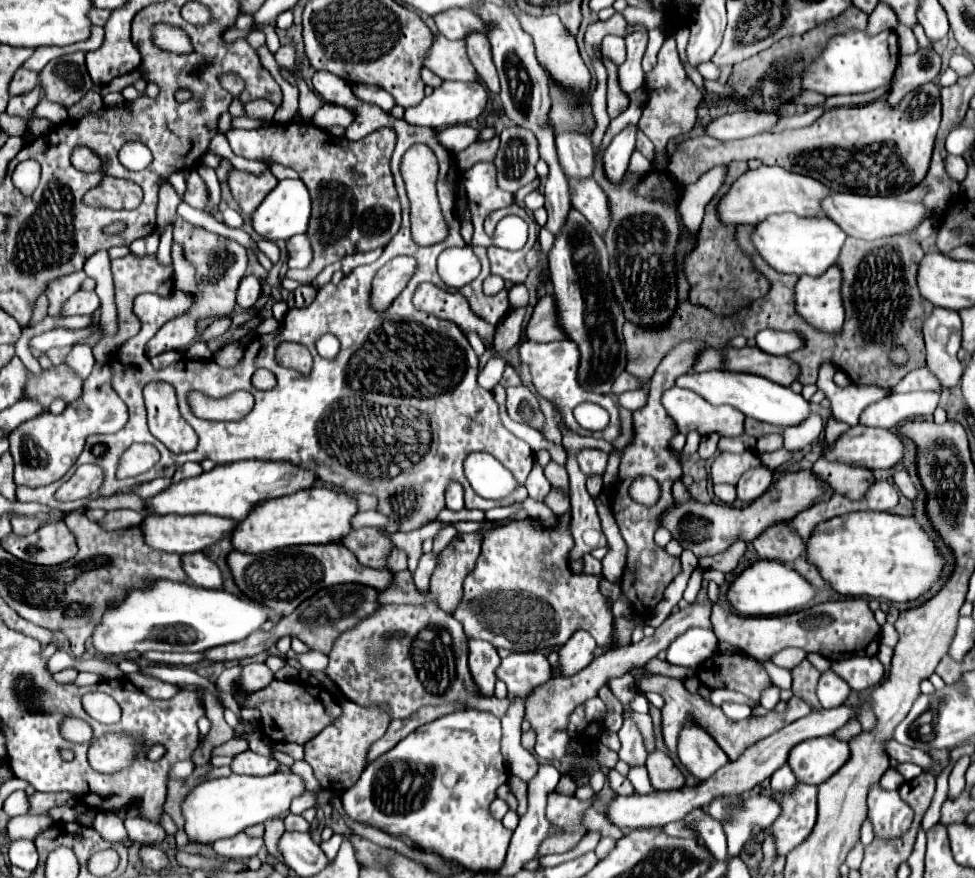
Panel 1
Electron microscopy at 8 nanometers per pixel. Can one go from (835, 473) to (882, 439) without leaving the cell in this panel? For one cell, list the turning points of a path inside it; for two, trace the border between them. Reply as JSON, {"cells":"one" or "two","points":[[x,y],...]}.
{"cells":"two","points":[[823,455],[826,455],[826,458],[828,458],[828,460],[831,461],[846,463],[852,466],[861,466],[862,468],[872,471]]}

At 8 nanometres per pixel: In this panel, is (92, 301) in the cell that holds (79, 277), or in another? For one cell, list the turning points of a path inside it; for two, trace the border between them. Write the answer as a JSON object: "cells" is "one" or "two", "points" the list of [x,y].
{"cells":"two","points":[[67,317],[63,311],[64,304],[78,290],[82,289]]}

